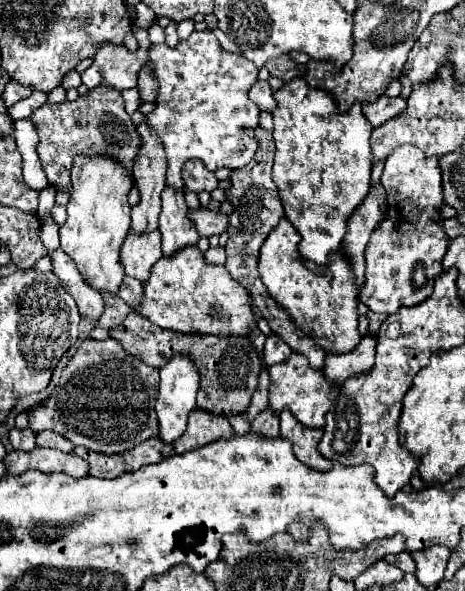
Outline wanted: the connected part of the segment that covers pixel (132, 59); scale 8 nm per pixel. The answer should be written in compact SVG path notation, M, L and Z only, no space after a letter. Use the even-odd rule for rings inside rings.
M134 25L134 36L138 38L139 51L129 53L123 45L105 45L97 51L93 65L81 75L83 83L93 89L97 85L107 85L117 91L137 87L137 73L148 59L152 43L145 29Z

